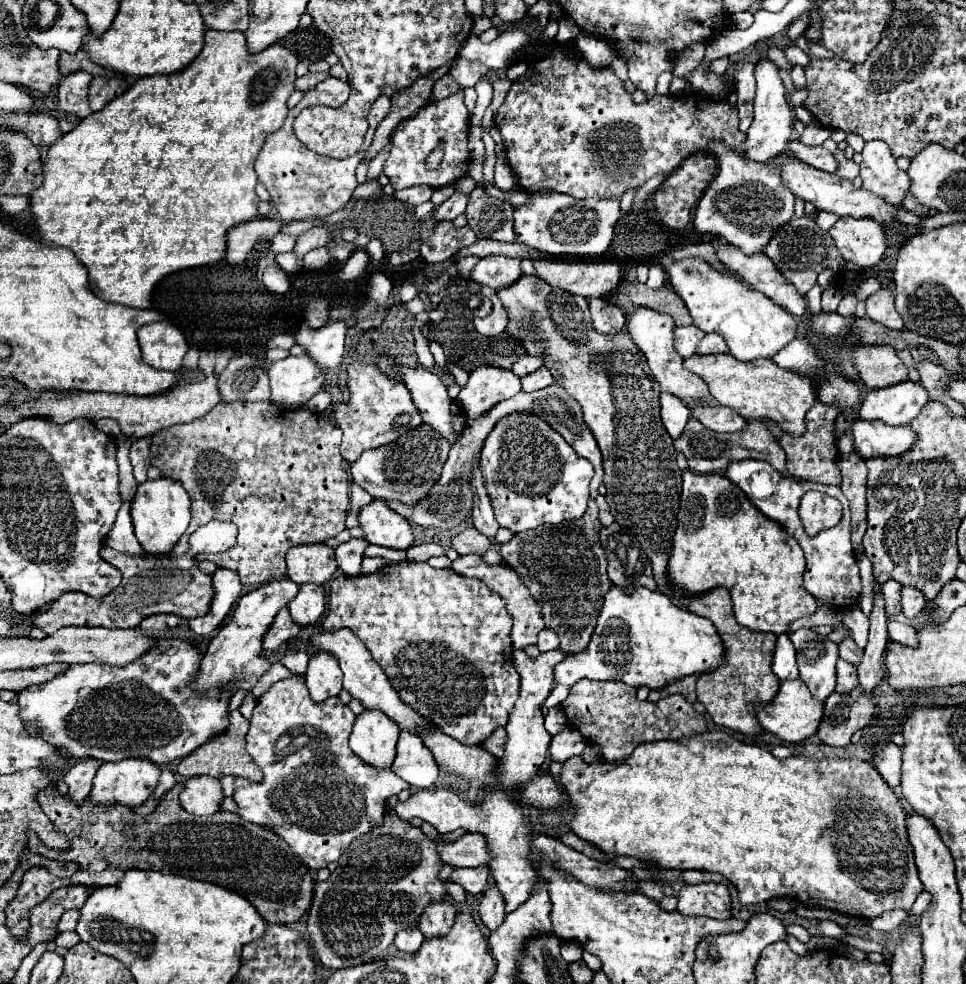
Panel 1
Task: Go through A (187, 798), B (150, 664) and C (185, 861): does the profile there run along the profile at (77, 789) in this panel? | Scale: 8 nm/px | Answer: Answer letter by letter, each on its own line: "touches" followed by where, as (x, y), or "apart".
A: apart
B: touches (90, 758)
C: touches (74, 803)

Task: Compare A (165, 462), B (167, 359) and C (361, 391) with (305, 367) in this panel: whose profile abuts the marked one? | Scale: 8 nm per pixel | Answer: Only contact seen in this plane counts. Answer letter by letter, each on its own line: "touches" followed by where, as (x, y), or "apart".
A: touches (284, 407)
B: apart
C: apart

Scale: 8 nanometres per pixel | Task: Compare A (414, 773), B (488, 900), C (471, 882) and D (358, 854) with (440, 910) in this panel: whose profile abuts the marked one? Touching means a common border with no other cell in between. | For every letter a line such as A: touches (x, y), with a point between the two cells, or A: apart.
A: apart
B: apart
C: apart
D: touches (425, 908)

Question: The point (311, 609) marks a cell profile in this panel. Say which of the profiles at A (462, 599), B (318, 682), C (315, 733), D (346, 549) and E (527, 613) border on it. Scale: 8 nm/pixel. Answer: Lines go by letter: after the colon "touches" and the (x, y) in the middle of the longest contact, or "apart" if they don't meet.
A: touches (326, 596)
B: apart
C: apart
D: apart
E: apart

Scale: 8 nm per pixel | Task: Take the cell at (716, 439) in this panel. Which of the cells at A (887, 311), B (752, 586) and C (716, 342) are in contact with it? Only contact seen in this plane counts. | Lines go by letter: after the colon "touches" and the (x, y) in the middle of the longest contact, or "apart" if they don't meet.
A: apart
B: touches (705, 473)
C: apart

